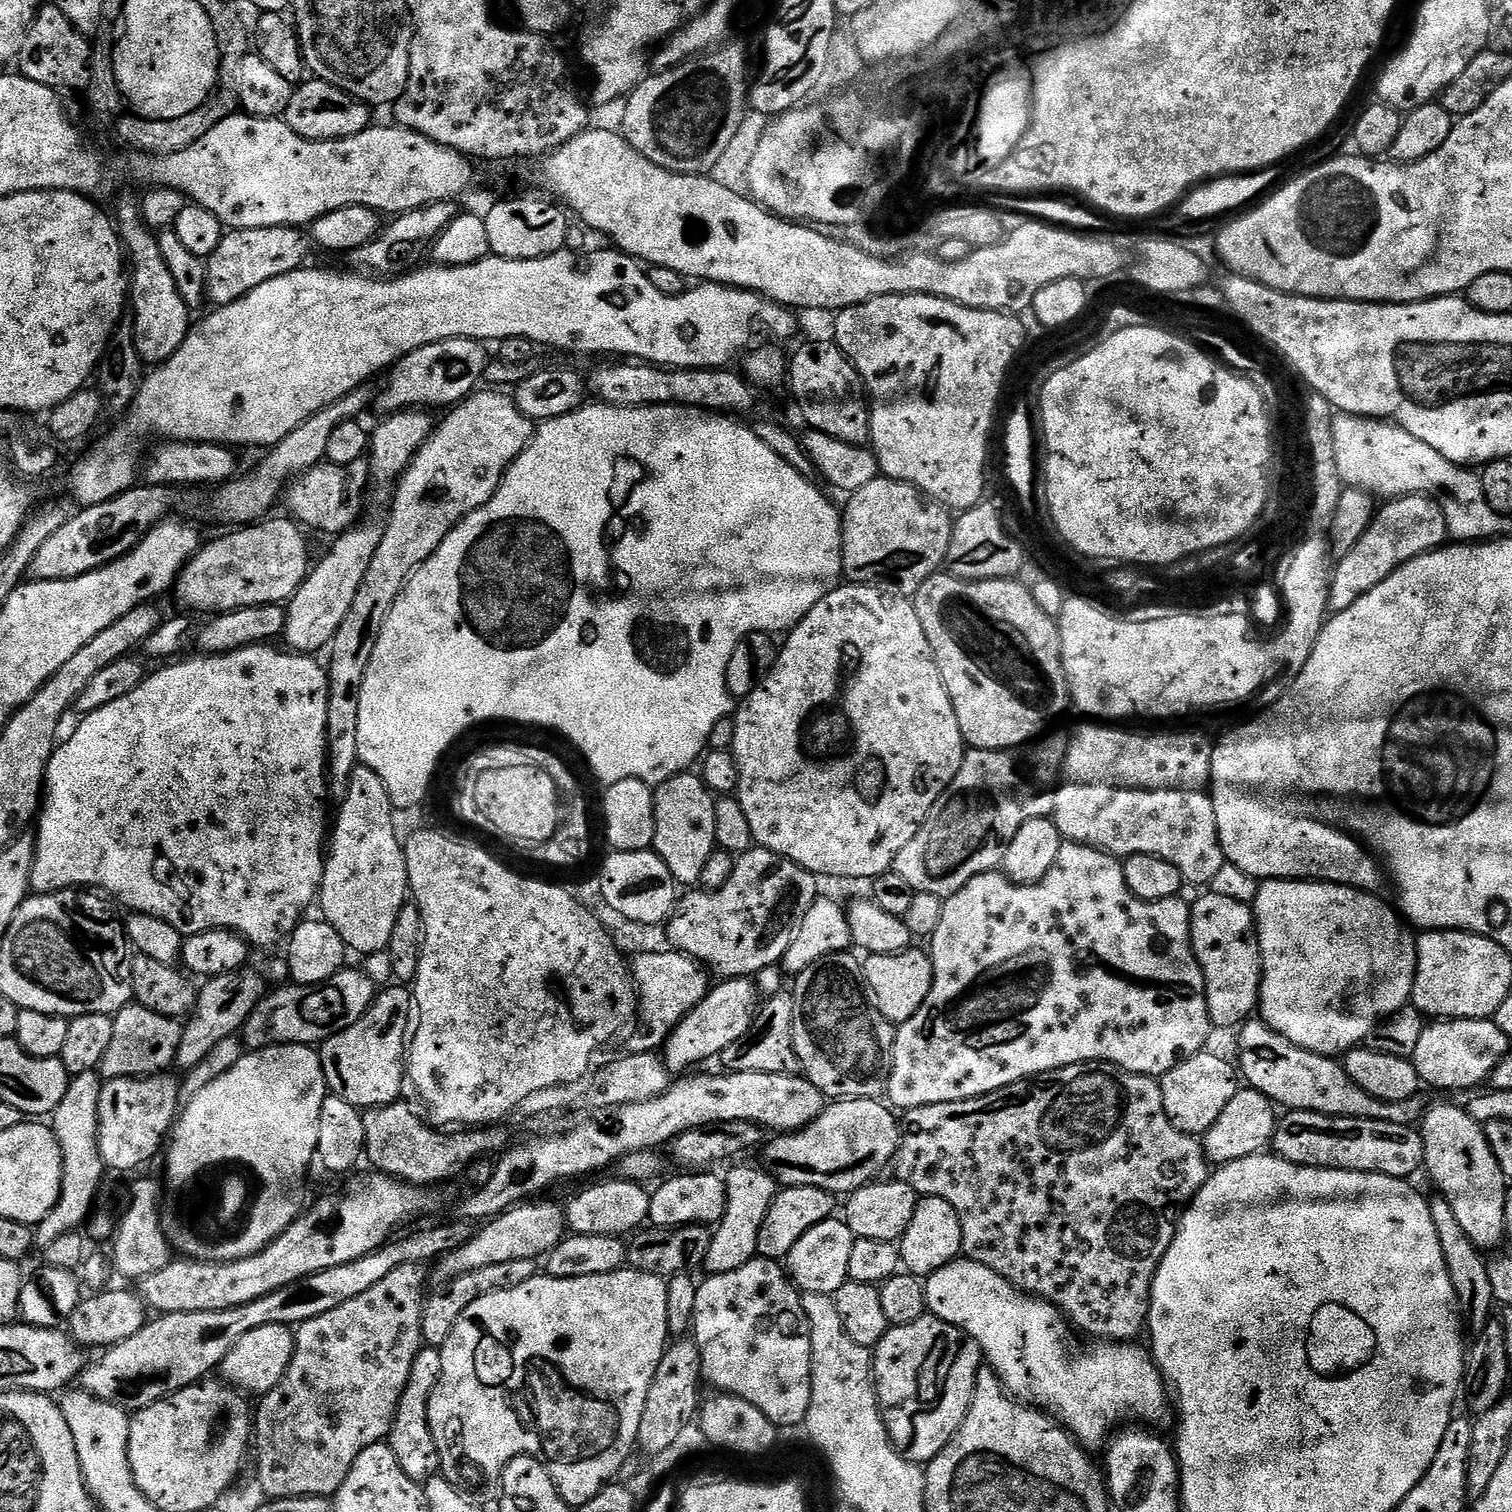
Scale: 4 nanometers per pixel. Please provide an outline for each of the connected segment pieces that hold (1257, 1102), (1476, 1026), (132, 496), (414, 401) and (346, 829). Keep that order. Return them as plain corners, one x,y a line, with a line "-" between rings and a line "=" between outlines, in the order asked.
1241,1087
1230,1098
1226,1110
1218,1114
1218,1122
1210,1126
1210,1130
1204,1133
1202,1143
1204,1157
1209,1165
1219,1166
1238,1162
1242,1158
1259,1156
1271,1145
1272,1135
1276,1132
1278,1123
1278,1108
1271,1100
1266,1098
1257,1088
=
1495,1019
1486,1020
1440,1020
1425,1027
1422,1038
1418,1042
1418,1050
1410,1058
1412,1065
1418,1070
1421,1085
1432,1088
1449,1088
1456,1092
1459,1088
1479,1089
1480,1083
1487,1081
1492,1072
1499,1066
1501,1058
1510,1051
1510,1038
1498,1030
=
133,486
121,496
101,504
90,504
79,509
77,516
69,515
62,530
57,530
51,538
46,538
34,554
30,569
33,581
69,580
102,566
121,560
144,535
161,523
176,504
176,496
168,486
=
450,338
422,346
392,365
386,376
388,381
381,386
380,393
375,393
374,408
380,414
391,414
405,410
447,409
455,406
477,391
476,383
484,380
484,371
489,363
488,352
478,340
=
357,766
346,798
339,801
338,808
340,817
335,817
330,832
318,908
353,953
382,952
387,949
394,922
398,922
398,914
410,896
402,836
396,833
392,821
392,799
374,770

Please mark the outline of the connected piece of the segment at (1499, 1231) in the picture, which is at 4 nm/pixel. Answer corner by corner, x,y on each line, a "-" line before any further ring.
1436,1104
1423,1113
1418,1131
1424,1143
1424,1168
1436,1183
1439,1195
1450,1202
1454,1218
1481,1250
1489,1250
1504,1240
1504,1194
1506,1181
1500,1173
1498,1158
1486,1142
1484,1125
1468,1113
1467,1107

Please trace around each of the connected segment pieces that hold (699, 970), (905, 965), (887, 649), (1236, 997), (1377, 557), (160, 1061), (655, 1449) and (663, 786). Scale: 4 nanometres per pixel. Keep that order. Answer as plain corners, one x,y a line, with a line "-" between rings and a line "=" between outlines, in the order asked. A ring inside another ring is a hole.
675,950
662,954
633,955
630,960
630,971
632,983
636,985
640,1025
632,1033
627,1033
627,1051
655,1053
663,1049
672,1031
708,996
710,976
691,956
685,956
683,952
=
909,950
899,952
898,954
868,956
862,964
862,984
866,989
867,999
876,1012
882,1014
882,1018
886,1018
893,1026
905,1024
907,1020
914,1018
914,1014
918,1014
922,1002
926,1002
926,998
930,994
930,986
932,985
932,958
927,951
916,951
=
841,583
820,599
810,614
796,623
795,628
787,633
786,639
788,641
785,644
779,645
772,669
751,694
743,697
741,704
744,705
735,709
734,742
730,749
738,766
738,786
734,795
742,806
742,814
746,814
752,839
759,847
802,866
817,878
837,876
840,880
871,882
895,865
902,846
906,846
906,842
918,834
934,802
938,802
950,782
954,782
966,751
962,730
958,730
958,714
954,714
954,706
942,682
942,674
938,674
930,642
926,642
926,630
922,630
916,605
909,597
880,586
=
1208,890
1205,891
1205,896
1198,897
1194,902
1191,901
1190,915
1192,917
1192,949
1204,975
1206,1006
1212,1019
1213,1029
1239,1029
1240,1025
1257,1011
1260,1003
1260,983
1264,973
1253,909
1242,902
1234,902
1234,898
1226,898
1223,894
1214,894
=
1401,496
1389,499
1385,504
1388,505
1377,511
1371,527
1362,534
1362,538
1358,538
1350,554
1335,561
1328,581
1329,613
1350,610
1362,594
1374,590
1378,582
1386,582
1394,570
1422,554
1435,552
1449,539
1446,518
1431,496
=
133,1002
126,1005
121,1012
116,1013
112,1025
114,1035
110,1037
110,1046
106,1046
106,1054
98,1069
104,1080
158,1076
173,1067
178,1042
182,1042
184,1033
179,1019
163,1016
146,1006
=
692,1338
677,1339
665,1351
662,1362
658,1362
658,1370
654,1370
654,1382
650,1382
646,1410
642,1410
642,1422
638,1426
636,1443
639,1451
655,1454
666,1450
682,1428
693,1423
702,1403
699,1384
702,1384
700,1348
=
691,771
680,772
674,778
655,785
654,788
656,829
654,830
652,848
656,855
662,858
662,862
666,862
670,874
674,874
676,883
680,886
684,886
684,884
692,884
688,886
699,885
702,870
706,867
710,854
717,851
716,831
714,830
714,806
717,797
705,786
703,779
699,775
692,775

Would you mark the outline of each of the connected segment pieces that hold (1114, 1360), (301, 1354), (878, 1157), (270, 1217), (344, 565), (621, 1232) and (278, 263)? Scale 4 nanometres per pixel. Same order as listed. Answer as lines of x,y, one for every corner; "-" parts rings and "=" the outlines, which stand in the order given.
957,1258
953,1260
951,1264
942,1266
939,1270
932,1273
931,1276
927,1277
927,1279
923,1281
923,1285
926,1302
928,1303
928,1312
933,1316
937,1316
939,1320
945,1320
948,1324
953,1324
956,1328
962,1329
962,1331
980,1347
987,1367
995,1370
1001,1382
1003,1382
1005,1389
1007,1389
1015,1399
1051,1414
1055,1419
1059,1420
1085,1448
1095,1450
1095,1448
1101,1447
1100,1449
1103,1449
1106,1441
1109,1439
1108,1431
1110,1431
1119,1420
1132,1420
1128,1422
1140,1422
1136,1420
1145,1420
1145,1422
1148,1423
1145,1425
1156,1426
1152,1424
1164,1424
1171,1416
1173,1419
1174,1404
1173,1401
1172,1404
1168,1401
1168,1392
1170,1396
1169,1385
1165,1381
1164,1373
1156,1367
1156,1361
1152,1359
1151,1355
1149,1355
1145,1349
1143,1352
1140,1348
1132,1348
1136,1346
1128,1342
1104,1342
1096,1346
1100,1348
1092,1348
1089,1352
1082,1353
1081,1356
1071,1356
1071,1354
1068,1353
1068,1344
1064,1341
1065,1321
1062,1319
1062,1313
1059,1308
1054,1307
1053,1304
1048,1303
1046,1300
1029,1296
1028,1293
1022,1292
1020,1289
1014,1287
1010,1281
1006,1278
1002,1278
994,1270
990,1270
986,1266
982,1266
978,1262
967,1258
=
422,1264
398,1266
398,1270
390,1270
390,1274
386,1274
386,1278
378,1282
378,1286
370,1286
366,1294
358,1294
358,1298
350,1298
350,1302
342,1302
342,1306
337,1306
335,1310
326,1310
326,1314
318,1314
318,1318
310,1318
295,1329
294,1354
282,1382
278,1382
278,1386
274,1386
274,1390
270,1390
265,1396
259,1397
257,1404
260,1405
255,1405
254,1408
254,1460
256,1456
254,1478
262,1484
262,1490
265,1491
268,1500
289,1500
295,1496
335,1497
346,1474
350,1474
358,1454
366,1450
366,1446
387,1441
394,1422
394,1414
398,1410
398,1402
402,1398
402,1390
406,1390
406,1378
410,1378
410,1366
414,1366
414,1358
422,1347
422,1310
426,1299
423,1288
428,1280
424,1271
426,1268
=
879,1099
837,1100
806,1127
777,1135
769,1144
767,1141
762,1164
780,1186
814,1186
833,1194
851,1194
873,1183
879,1177
876,1175
891,1165
901,1135
901,1121
887,1103
=
273,1044
269,1047
259,1050
252,1050
247,1053
249,1056
241,1058
237,1064
232,1064
225,1070
221,1076
213,1078
209,1084
204,1084
196,1093
192,1096
192,1101
183,1105
182,1111
179,1113
178,1119
170,1133
170,1143
166,1148
166,1156
168,1152
168,1165
165,1166
164,1172
168,1175
166,1178
167,1187
179,1187
187,1183
188,1179
192,1179
196,1172
199,1172
200,1168
204,1168
205,1164
211,1166
220,1166
221,1164
227,1164
230,1160
247,1160
248,1164
253,1164
253,1168
256,1168
257,1172
263,1179
263,1192
264,1195
260,1199
260,1204
257,1204
256,1213
252,1218
252,1224
248,1226
248,1232
244,1233
244,1236
240,1240
235,1240
231,1244
223,1245
207,1245
201,1241
198,1241
196,1237
191,1237
191,1233
181,1224
181,1220
174,1214
174,1210
163,1209
162,1223
164,1225
164,1232
168,1236
168,1242
172,1245
173,1249
181,1257
189,1260
201,1260
209,1264
210,1262
226,1262
227,1260
241,1260
247,1256
253,1256
258,1254
267,1244
273,1244
276,1239
279,1238
290,1225
302,1215
302,1207
300,1203
304,1200
304,1179
308,1176
308,1167
311,1166
312,1160
314,1164
314,1157
316,1156
316,1147
318,1146
318,1122
322,1118
322,1102
330,1095
328,1090
328,1083
324,1077
324,1071
322,1070
322,1062
320,1061
320,1053
315,1047
307,1044
=
364,518
331,541
332,549
317,564
315,561
314,567
302,582
302,586
296,591
296,595
287,601
282,640
285,640
283,643
291,651
320,654
316,652
322,651
323,648
325,651
331,645
334,634
338,634
338,626
342,626
346,614
350,614
350,606
354,606
354,594
358,594
358,586
362,586
362,578
366,574
366,570
370,570
370,562
383,537
381,525
379,523
376,525
374,521
=
619,1178
611,1179
582,1189
569,1204
566,1204
564,1218
569,1233
577,1236
624,1238
635,1233
641,1227
639,1224
648,1220
648,1211
652,1201
649,1189
642,1184
631,1184
=
299,227
291,228
237,228
229,231
218,242
218,250
214,250
214,254
207,257
206,267
208,269
208,281
206,282
206,290
208,291
207,299
213,300
213,305
223,306
232,304
236,300
240,300
248,292
254,291
258,286
262,286
262,282
270,282
279,276
285,276
291,272
295,272
298,268
305,267
308,256
308,244
310,248
310,240
307,235
304,236

